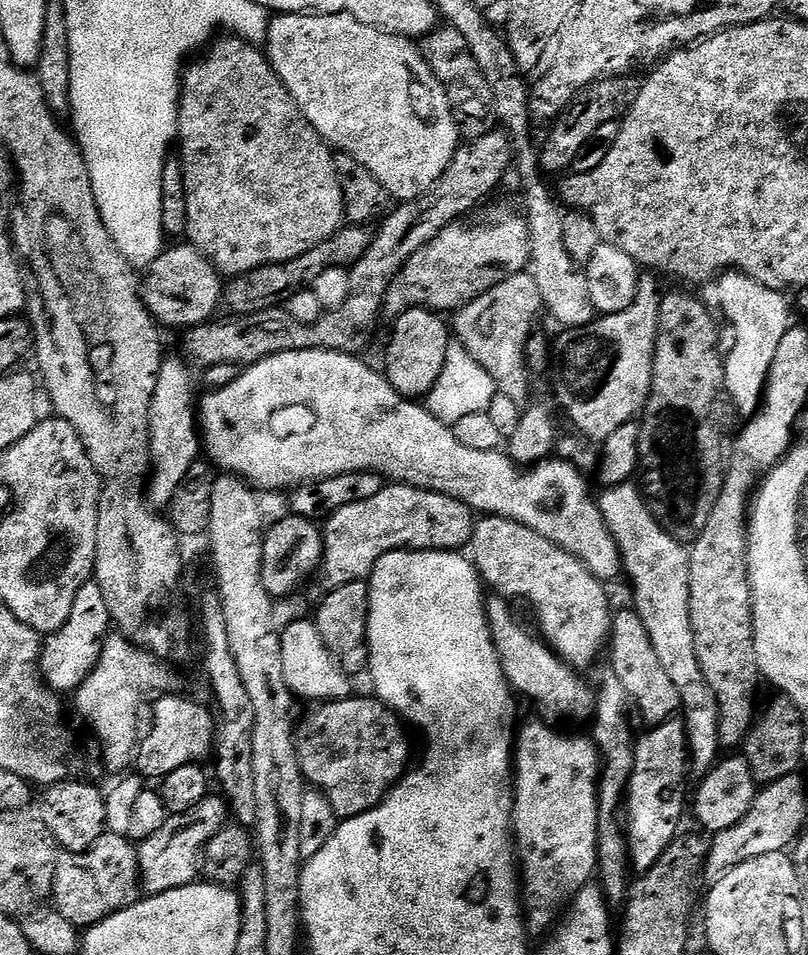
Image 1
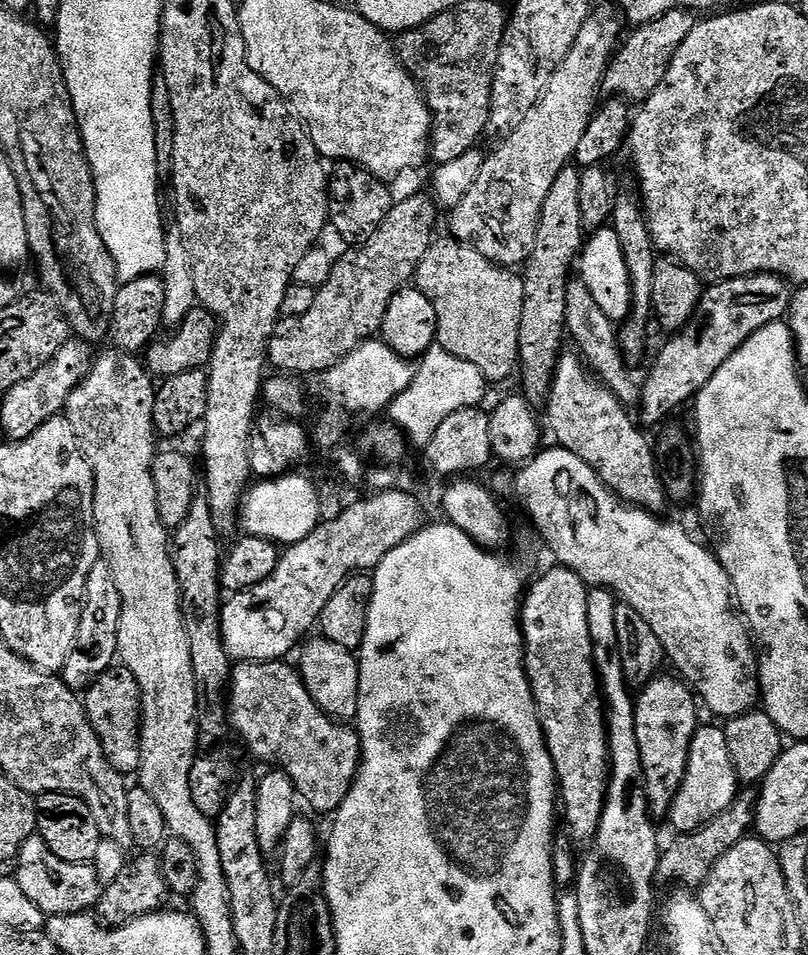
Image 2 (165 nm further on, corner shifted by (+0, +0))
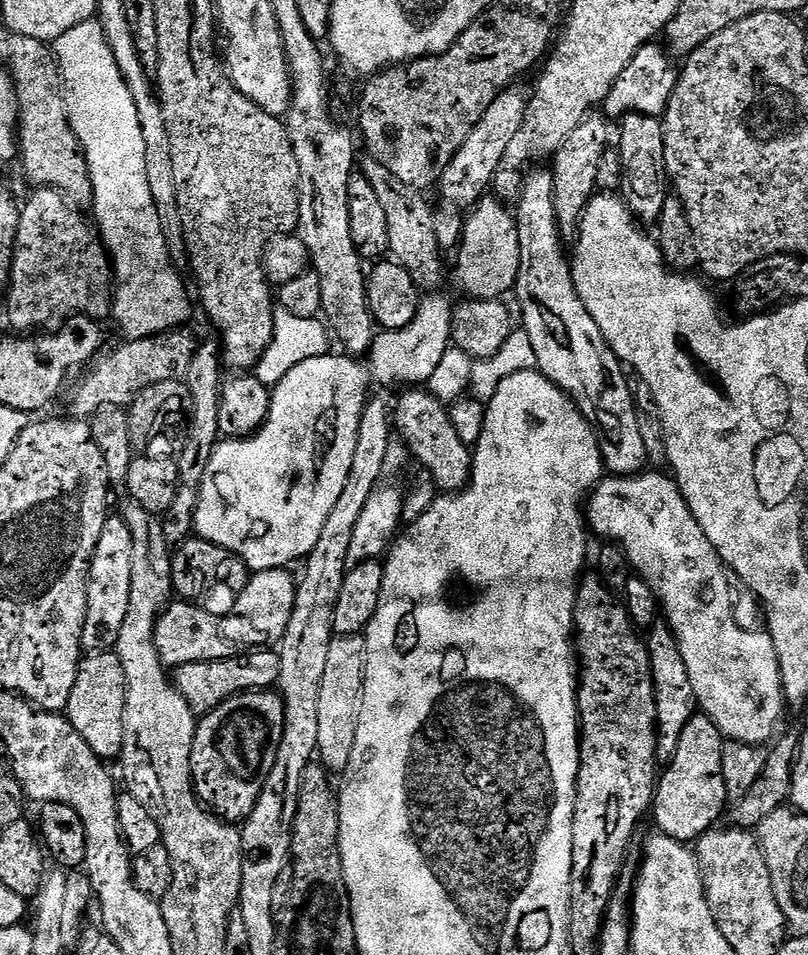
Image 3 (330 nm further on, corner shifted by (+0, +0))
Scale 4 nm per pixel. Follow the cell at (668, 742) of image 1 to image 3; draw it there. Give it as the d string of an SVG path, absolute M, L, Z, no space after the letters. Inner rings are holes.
M657 622L647 629L646 643L652 659L656 691L656 758L657 761L667 762L674 758L674 750L678 750L678 738L682 738L686 722L697 715L698 705L694 686L690 684L690 670L686 670L686 658L682 658L678 638L667 623Z

